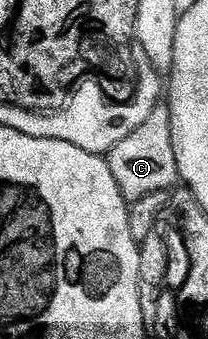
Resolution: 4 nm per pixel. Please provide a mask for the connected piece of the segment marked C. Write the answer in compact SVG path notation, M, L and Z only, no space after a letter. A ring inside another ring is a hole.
M159 103L141 126L135 127L119 147L107 155L115 179L121 187L125 200L132 203L152 193L172 190L178 184L175 143L171 139L171 115L168 104Z

